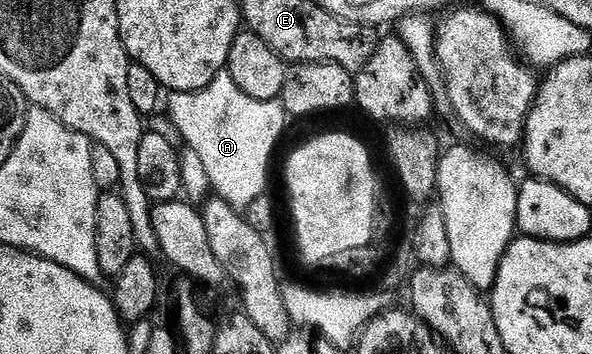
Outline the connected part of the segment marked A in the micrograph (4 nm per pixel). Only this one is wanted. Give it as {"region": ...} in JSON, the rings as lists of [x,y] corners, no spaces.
{"region":[[[225,69],[198,92],[172,93],[166,109],[190,149],[201,156],[215,194],[236,212],[243,212],[254,199],[262,197],[268,183],[272,153],[288,123],[281,100],[250,98]]]}

